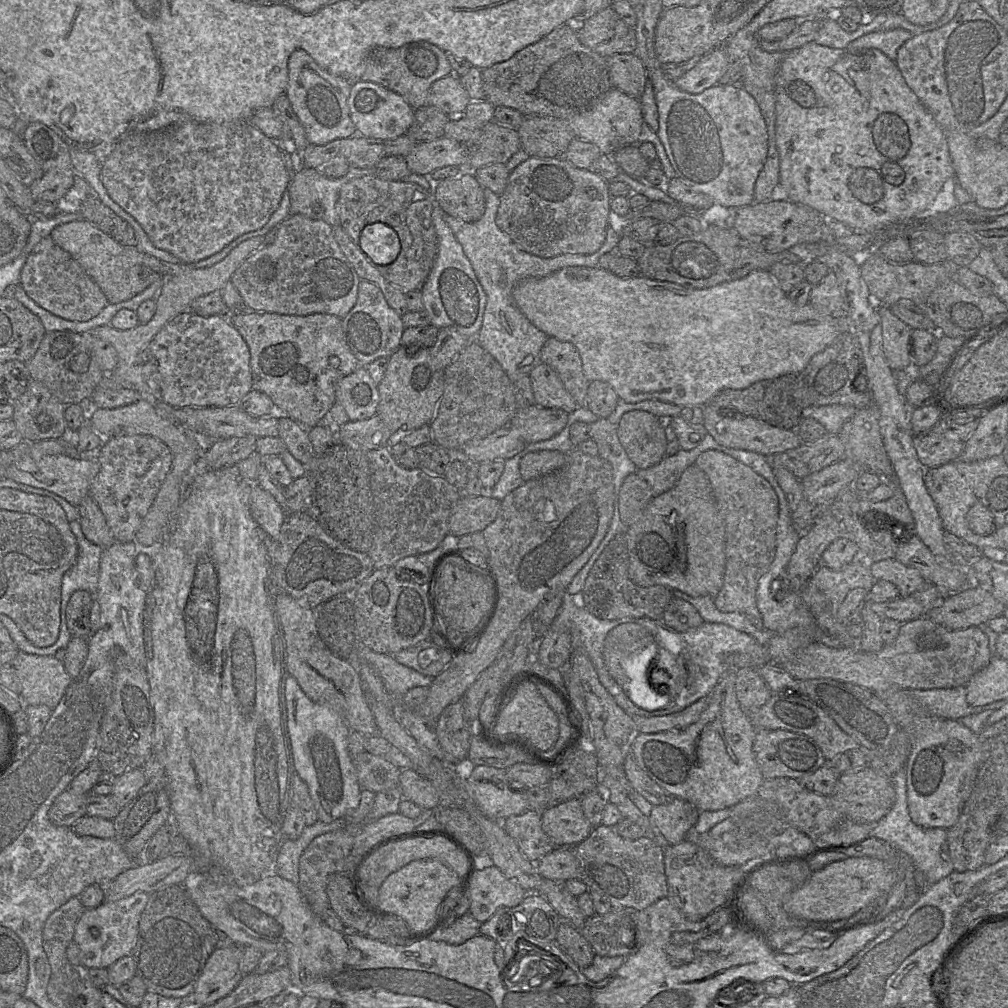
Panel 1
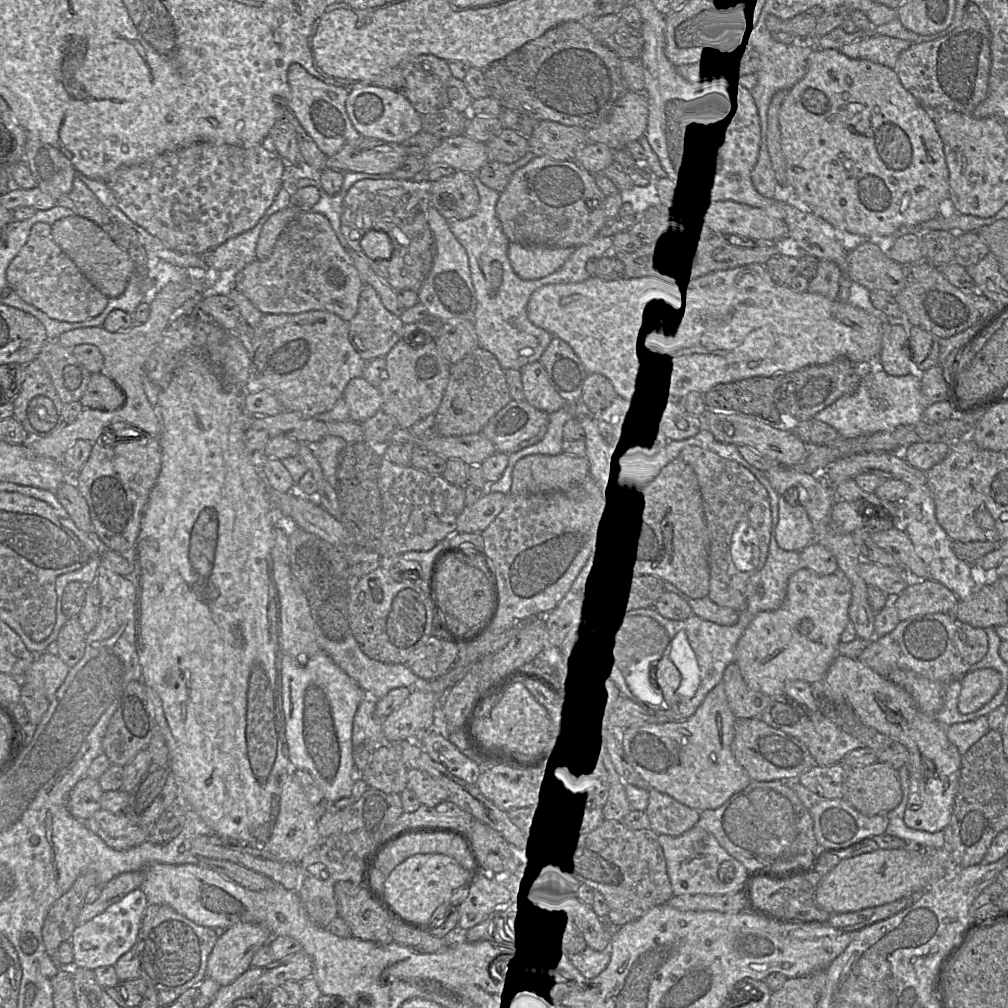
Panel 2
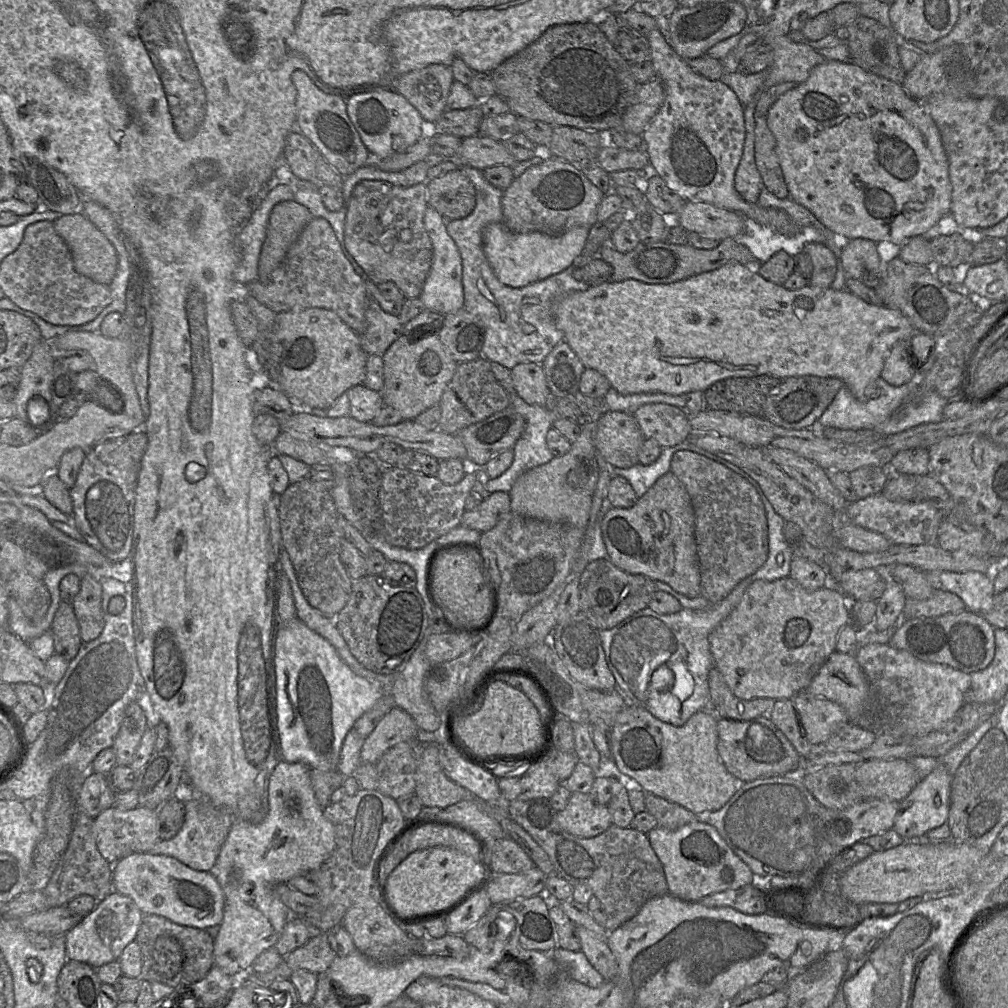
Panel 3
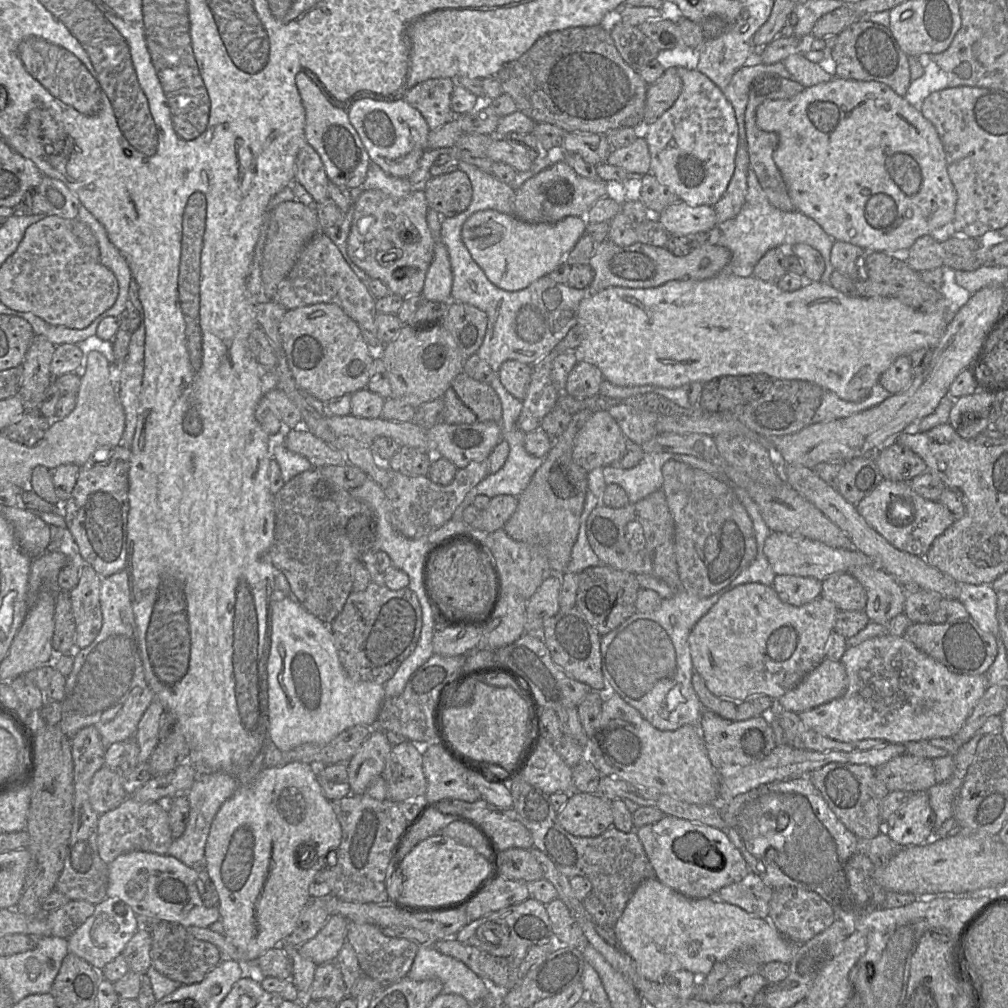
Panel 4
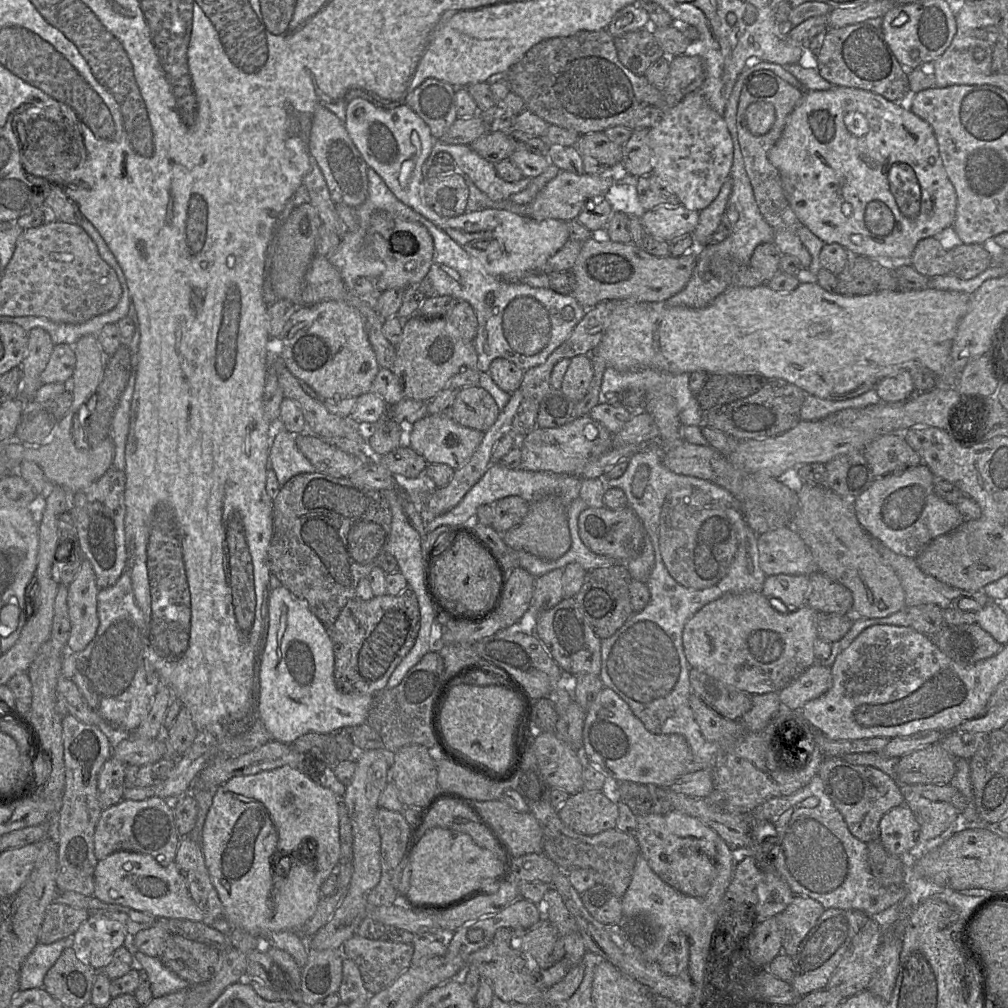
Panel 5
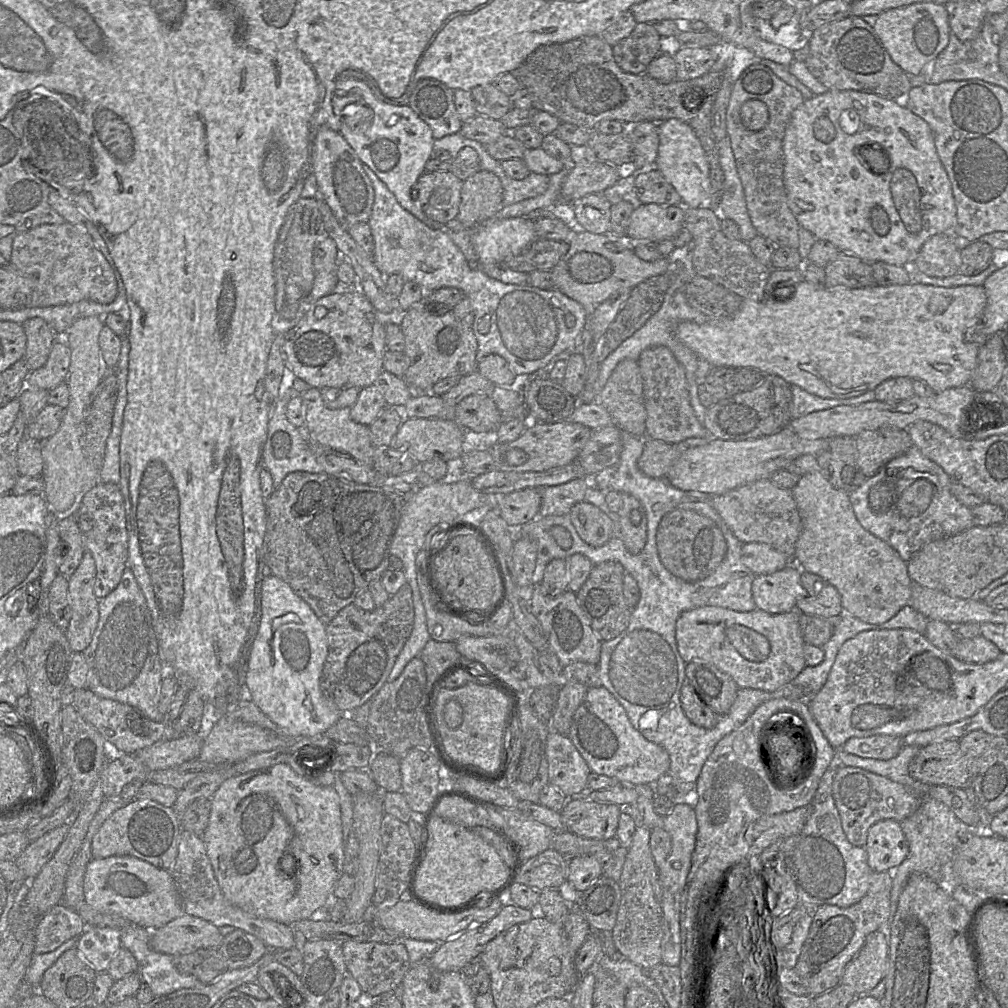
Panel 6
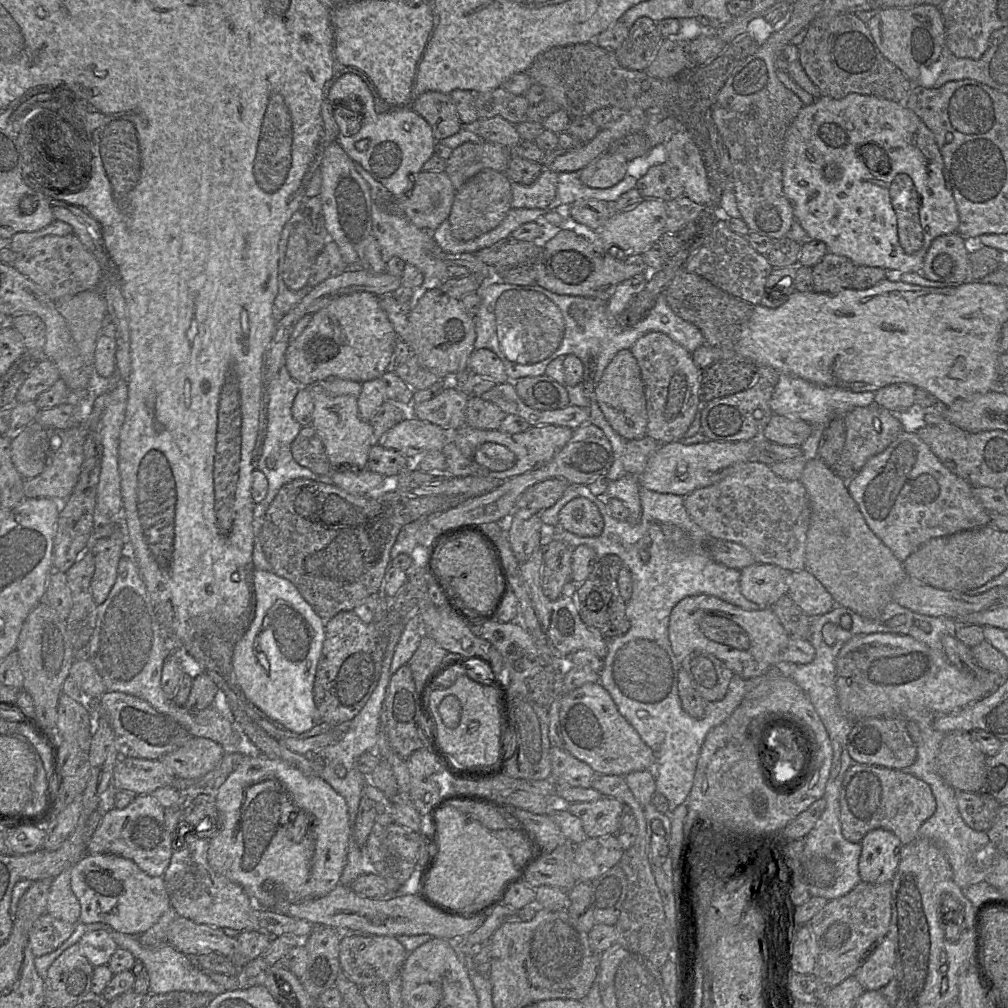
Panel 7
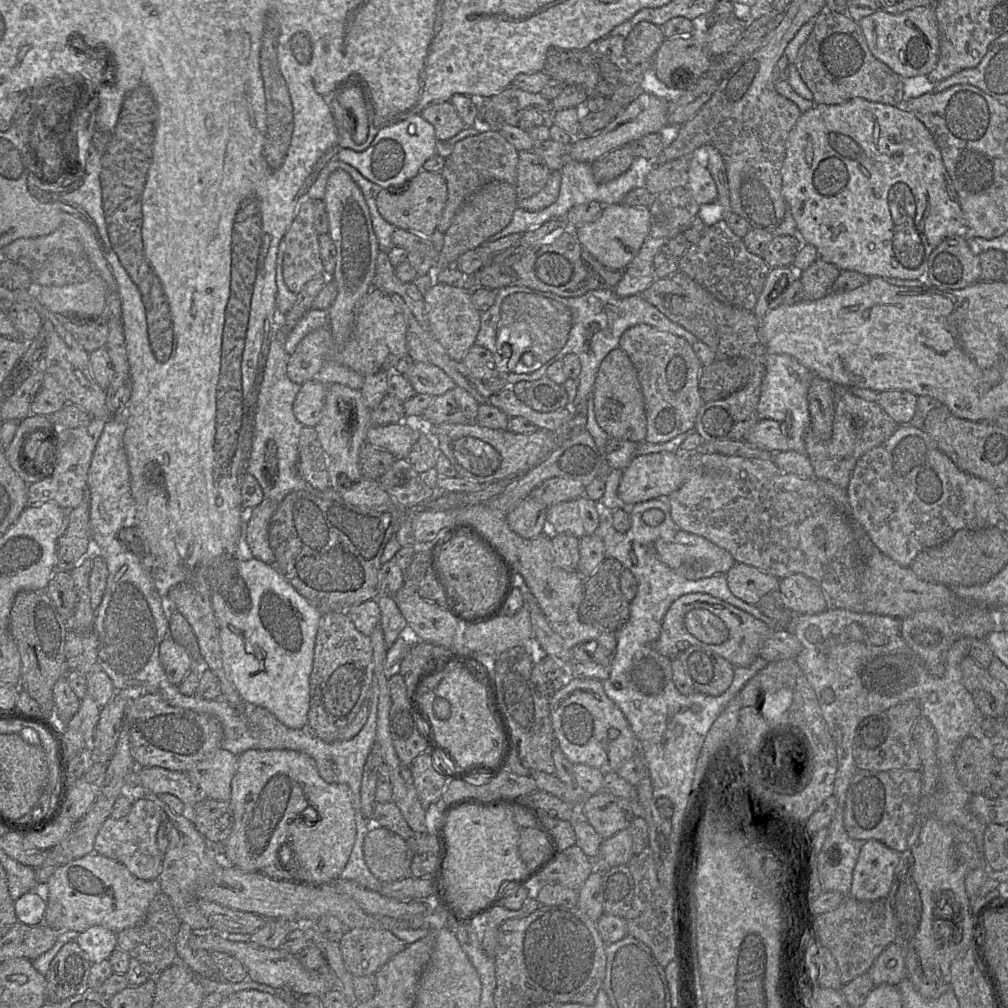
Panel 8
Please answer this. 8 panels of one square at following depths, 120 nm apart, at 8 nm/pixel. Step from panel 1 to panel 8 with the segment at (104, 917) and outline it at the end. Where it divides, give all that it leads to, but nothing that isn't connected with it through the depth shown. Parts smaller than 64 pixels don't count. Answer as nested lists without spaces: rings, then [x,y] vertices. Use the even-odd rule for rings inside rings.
[[[98,925],[79,933],[75,940],[93,964],[108,959],[117,949],[116,933]]]

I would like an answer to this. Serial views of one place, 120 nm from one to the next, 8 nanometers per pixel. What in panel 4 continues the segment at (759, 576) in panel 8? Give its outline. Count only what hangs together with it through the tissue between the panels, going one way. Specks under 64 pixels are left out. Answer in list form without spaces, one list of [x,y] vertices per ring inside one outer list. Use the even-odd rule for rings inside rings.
[[[776,575],[772,586],[782,602],[797,607],[821,597],[822,582],[812,577]]]

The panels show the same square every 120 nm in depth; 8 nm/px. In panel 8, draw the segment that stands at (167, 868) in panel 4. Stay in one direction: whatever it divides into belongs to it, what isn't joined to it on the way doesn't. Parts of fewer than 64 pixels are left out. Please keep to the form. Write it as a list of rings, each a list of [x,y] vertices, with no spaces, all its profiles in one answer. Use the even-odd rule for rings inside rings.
[[[97,853],[88,854],[59,867],[42,887],[44,899],[58,901],[63,908],[62,930],[84,932],[92,926],[102,926],[114,933],[132,928],[146,917],[152,900],[161,892],[158,880],[135,878],[126,866]]]

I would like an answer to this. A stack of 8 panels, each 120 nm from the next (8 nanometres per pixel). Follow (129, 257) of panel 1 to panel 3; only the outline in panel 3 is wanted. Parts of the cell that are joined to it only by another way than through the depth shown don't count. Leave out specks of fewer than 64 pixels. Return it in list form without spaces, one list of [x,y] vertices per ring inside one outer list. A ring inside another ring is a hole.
[[[82,213],[62,215],[53,222],[53,226],[70,249],[75,270],[97,283],[110,285],[116,274],[118,258],[107,237]]]

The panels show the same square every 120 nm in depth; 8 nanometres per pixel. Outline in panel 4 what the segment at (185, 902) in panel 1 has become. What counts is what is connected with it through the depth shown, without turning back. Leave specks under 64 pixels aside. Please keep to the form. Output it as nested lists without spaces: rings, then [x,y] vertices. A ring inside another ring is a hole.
[[[162,920],[149,925],[148,930],[152,940],[151,966],[182,985],[200,983],[222,961],[222,955],[215,945],[195,938],[182,925]]]

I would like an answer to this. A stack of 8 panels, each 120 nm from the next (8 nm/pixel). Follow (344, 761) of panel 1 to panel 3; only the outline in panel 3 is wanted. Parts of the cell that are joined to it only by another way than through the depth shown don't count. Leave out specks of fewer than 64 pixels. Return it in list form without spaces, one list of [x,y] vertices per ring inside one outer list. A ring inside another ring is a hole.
[[[294,618],[275,628],[274,669],[276,713],[281,755],[284,762],[301,762],[310,769],[336,770],[343,741],[354,723],[384,695],[384,690],[355,674],[329,641]]]

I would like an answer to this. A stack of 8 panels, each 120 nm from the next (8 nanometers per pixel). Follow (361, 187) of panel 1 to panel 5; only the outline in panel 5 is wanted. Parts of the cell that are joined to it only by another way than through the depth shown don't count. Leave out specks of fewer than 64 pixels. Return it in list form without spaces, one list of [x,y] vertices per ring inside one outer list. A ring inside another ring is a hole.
[[[385,210],[372,213],[363,238],[363,254],[367,258],[381,260],[385,271],[375,280],[378,291],[392,288],[417,287],[426,278],[434,253],[433,238],[419,222],[408,221]]]

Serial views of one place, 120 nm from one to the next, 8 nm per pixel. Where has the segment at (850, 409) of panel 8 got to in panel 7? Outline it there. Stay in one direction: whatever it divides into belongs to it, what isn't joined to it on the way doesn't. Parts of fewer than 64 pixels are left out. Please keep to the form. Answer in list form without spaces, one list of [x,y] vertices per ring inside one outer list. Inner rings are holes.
[[[877,404],[856,407],[843,417],[843,421],[846,429],[845,445],[840,458],[830,468],[845,481],[855,477],[872,456],[884,451],[904,432],[897,413],[892,413],[890,410]]]

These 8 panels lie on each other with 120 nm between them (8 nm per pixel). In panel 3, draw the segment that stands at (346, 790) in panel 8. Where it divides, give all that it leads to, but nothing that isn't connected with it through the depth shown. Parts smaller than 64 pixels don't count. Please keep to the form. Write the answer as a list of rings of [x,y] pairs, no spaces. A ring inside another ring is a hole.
[[[283,760],[273,769],[268,785],[269,810],[260,823],[234,820],[221,847],[211,873],[216,877],[225,897],[220,931],[214,939],[214,966],[237,978],[251,972],[251,965],[265,950],[275,947],[290,918],[290,911],[280,900],[276,888],[293,877],[315,871],[335,848],[334,827],[325,818],[323,807],[315,798],[310,780],[310,767]]]

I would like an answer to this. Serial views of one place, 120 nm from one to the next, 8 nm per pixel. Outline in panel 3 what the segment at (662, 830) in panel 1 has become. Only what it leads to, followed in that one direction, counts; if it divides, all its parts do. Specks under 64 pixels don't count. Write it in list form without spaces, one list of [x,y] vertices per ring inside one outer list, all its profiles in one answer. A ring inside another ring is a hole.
[[[651,793],[645,794],[645,806],[656,818],[658,826],[668,830],[676,830],[699,819],[686,808]]]

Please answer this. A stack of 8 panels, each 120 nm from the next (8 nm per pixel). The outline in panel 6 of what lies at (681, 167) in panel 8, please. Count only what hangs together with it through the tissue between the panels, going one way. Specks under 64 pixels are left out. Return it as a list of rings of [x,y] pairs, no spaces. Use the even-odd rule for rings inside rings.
[[[658,169],[638,174],[634,189],[642,204],[682,205],[680,195]]]

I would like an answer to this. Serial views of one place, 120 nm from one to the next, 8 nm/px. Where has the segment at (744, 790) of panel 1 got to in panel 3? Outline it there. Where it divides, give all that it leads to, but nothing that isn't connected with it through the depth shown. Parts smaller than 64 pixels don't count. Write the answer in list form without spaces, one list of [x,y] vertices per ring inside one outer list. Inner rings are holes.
[[[627,703],[626,706],[616,715],[614,723],[611,726],[611,756],[621,776],[623,778],[629,778],[638,783],[642,790],[646,793],[651,793],[667,801],[676,803],[693,812],[697,816],[710,813],[711,811],[718,810],[724,806],[725,803],[738,791],[740,784],[743,782],[733,776],[720,760],[717,751],[717,720],[719,717],[711,712],[711,710],[703,709],[693,714],[682,726],[674,726],[657,719],[645,708],[633,704],[634,703]]]

